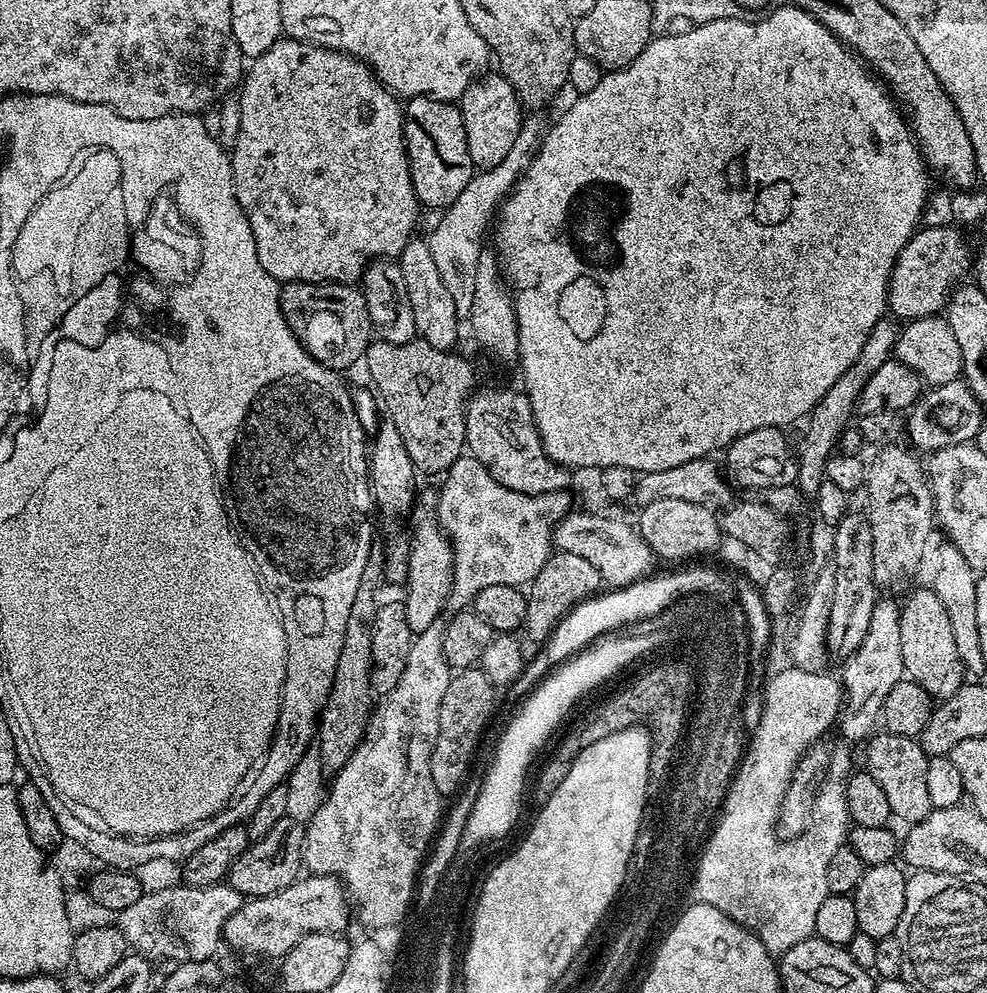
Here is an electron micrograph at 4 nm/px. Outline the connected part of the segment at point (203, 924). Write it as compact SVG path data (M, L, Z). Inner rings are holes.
M222 882L209 884L206 887L178 884L178 886L168 886L154 892L152 890L145 892L133 905L117 913L116 926L127 939L129 947L149 961L172 960L171 963L174 964L188 960L204 961L216 954L214 952L223 939L225 922L241 908L243 901L244 898L240 892Z

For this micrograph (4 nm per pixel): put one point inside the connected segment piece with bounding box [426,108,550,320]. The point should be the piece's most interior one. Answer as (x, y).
(455, 242)

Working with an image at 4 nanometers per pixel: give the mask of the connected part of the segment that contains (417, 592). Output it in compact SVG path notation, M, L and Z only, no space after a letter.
M431 511L424 512L417 518L416 529L410 535L408 579L404 590L402 601L413 634L419 634L441 619L440 611L446 608L448 595L452 592L452 546Z

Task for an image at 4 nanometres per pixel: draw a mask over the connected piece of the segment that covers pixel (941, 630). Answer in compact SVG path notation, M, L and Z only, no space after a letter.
M926 586L926 588L918 589L917 592L910 593L908 601L903 601L900 610L900 625L902 626L902 662L904 663L904 671L907 679L914 681L918 686L922 686L922 690L926 690L937 701L948 700L950 698L950 694L954 694L954 690L958 690L966 683L966 671L964 669L962 658L958 656L957 643L954 642L953 637L953 627L950 626L949 615L942 604L941 598L938 598L938 594L933 592L933 589L928 586Z

